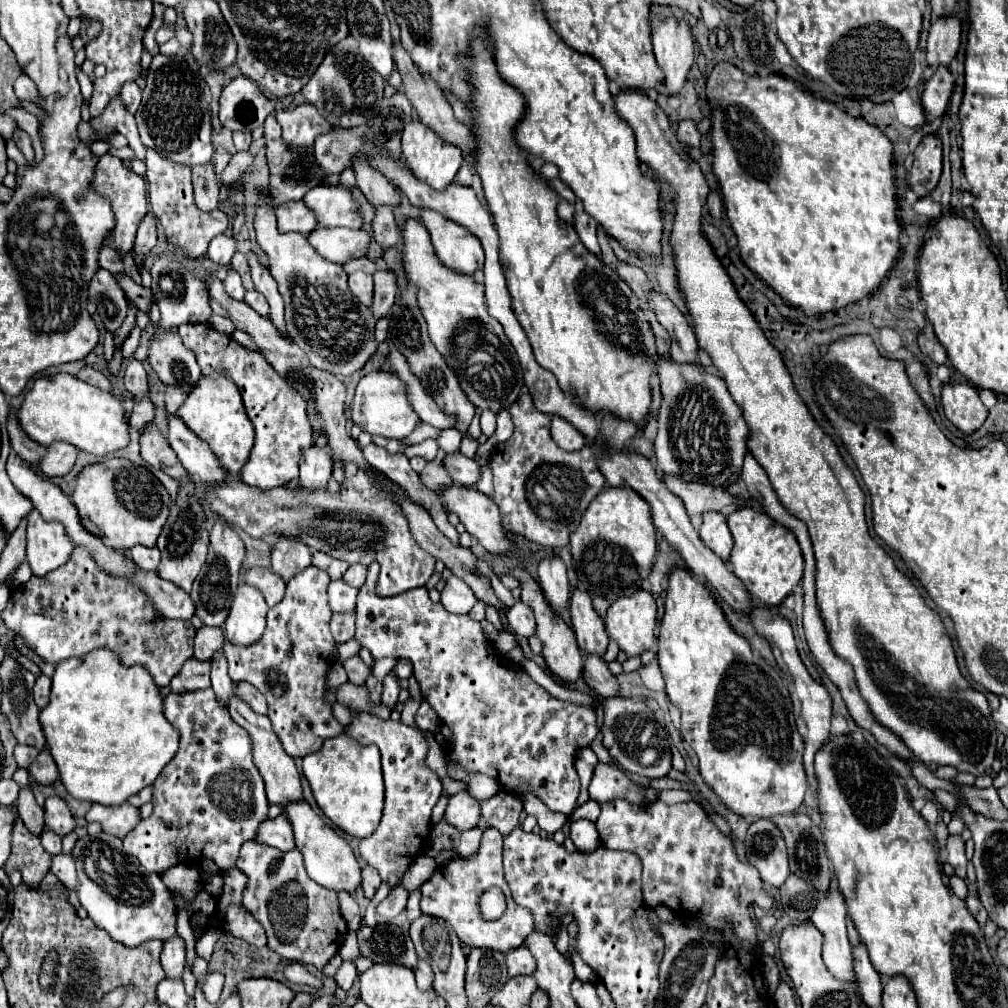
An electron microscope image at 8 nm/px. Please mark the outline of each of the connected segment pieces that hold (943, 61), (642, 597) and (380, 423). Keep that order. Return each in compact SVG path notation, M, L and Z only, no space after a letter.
M955 16L933 22L927 38L927 62L931 68L949 66L961 44L961 22Z
M639 590L633 596L615 600L609 606L607 616L605 616L607 634L619 644L619 648L627 656L641 656L645 650L655 648L655 642L657 642L657 636L655 636L657 624L659 624L657 622L657 602L651 596L651 592L647 592L647 590Z
M371 372L359 380L355 398L351 404L351 424L357 424L363 432L369 432L371 436L403 440L405 436L413 432L417 422L419 422L419 416L409 406L407 396L405 396L405 386L395 374Z

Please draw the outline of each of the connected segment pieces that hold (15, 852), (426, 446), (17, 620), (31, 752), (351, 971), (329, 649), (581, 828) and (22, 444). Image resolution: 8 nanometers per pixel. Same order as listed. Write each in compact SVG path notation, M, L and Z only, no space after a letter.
M7 806L9 812L13 812L13 834L11 834L11 854L3 866L3 870L9 872L21 872L23 884L29 888L39 886L39 882L45 878L51 866L51 854L43 850L39 836L33 836L19 818L19 812L15 806Z
M423 440L423 442L419 442L419 444L403 446L403 454L405 454L407 458L423 456L423 458L427 458L429 462L431 462L431 460L435 460L437 450L439 450L439 446L437 446L437 442L435 442L435 440Z
M75 548L63 568L49 572L49 576L33 576L27 584L13 588L1 620L11 630L11 634L19 634L37 652L39 658L53 666L71 656L83 656L95 648L109 648L121 658L125 666L141 664L153 676L157 686L169 686L171 678L181 670L183 662L193 654L195 628L189 620L169 620L159 616L137 586L123 578L107 576L83 548Z
M17 744L17 748L15 748L15 760L17 760L17 764L21 768L27 768L35 760L37 754L39 752L33 746L21 746L21 744Z
M343 962L341 968L337 970L337 974L334 976L337 986L341 986L343 990L349 990L353 986L355 978L357 978L357 968L351 962Z
M311 566L287 582L283 600L267 612L263 638L251 646L225 644L231 680L251 682L267 700L269 720L283 750L291 758L303 758L321 748L327 738L337 736L343 726L333 718L331 706L323 704L325 674L333 660L335 640L329 632L331 608L327 602L329 576Z
M589 820L571 822L571 840L577 846L577 850L581 850L581 852L593 852L601 846L599 832L597 832L595 824Z
M11 414L9 416L9 436L11 436L11 448L29 464L33 464L35 468L39 466L39 460L41 456L45 456L45 446L33 442L31 438L27 438L21 428L17 426L17 420L15 416Z

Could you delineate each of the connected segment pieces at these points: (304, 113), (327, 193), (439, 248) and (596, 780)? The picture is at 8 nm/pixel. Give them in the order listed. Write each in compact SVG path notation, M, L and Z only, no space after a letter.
M299 104L289 110L275 114L277 122L283 128L283 140L287 146L295 148L313 148L313 140L321 132L331 132L333 126L313 108L313 104Z
M343 184L339 186L315 186L311 188L303 202L323 228L361 228L361 216L351 190Z
M431 210L421 212L421 222L429 230L435 254L445 268L467 276L481 270L483 248L473 234Z
M599 762L593 774L593 780L589 784L589 796L591 800L597 800L599 804L611 802L615 798L645 804L645 800L641 800L641 792L637 792L637 788L641 786L643 784L631 780L621 768Z

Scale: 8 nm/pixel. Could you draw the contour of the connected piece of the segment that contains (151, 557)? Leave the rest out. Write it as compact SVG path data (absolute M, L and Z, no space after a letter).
M155 546L153 548L133 548L131 558L137 562L137 566L141 566L143 570L149 570L149 572L157 572L157 566L161 562L159 550Z

